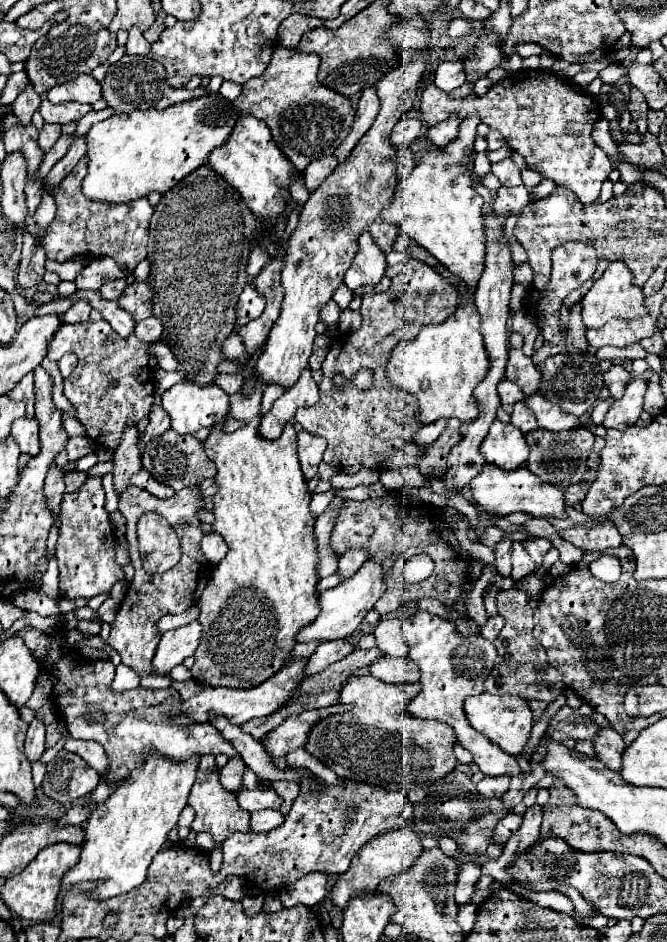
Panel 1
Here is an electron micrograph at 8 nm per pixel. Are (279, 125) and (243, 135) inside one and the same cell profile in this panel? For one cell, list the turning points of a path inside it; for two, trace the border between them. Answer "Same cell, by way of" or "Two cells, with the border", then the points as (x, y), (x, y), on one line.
Two cells, with the border (239, 113), (252, 115), (254, 118), (259, 118), (264, 122), (270, 129), (273, 141), (299, 172)

